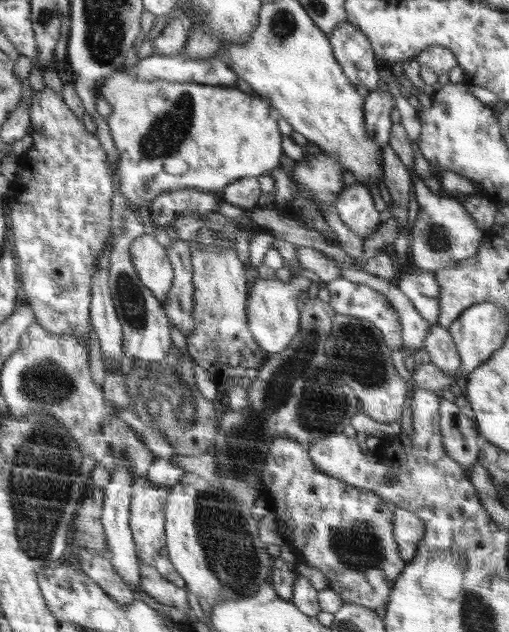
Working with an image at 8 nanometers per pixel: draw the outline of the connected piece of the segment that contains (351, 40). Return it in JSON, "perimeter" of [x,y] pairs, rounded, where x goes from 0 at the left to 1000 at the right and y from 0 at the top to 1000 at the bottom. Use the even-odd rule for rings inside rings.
{"perimeter":[[[684,32],[664,36],[644,55],[656,92],[688,133],[715,136],[731,146],[749,130],[749,122],[727,62]]]}

